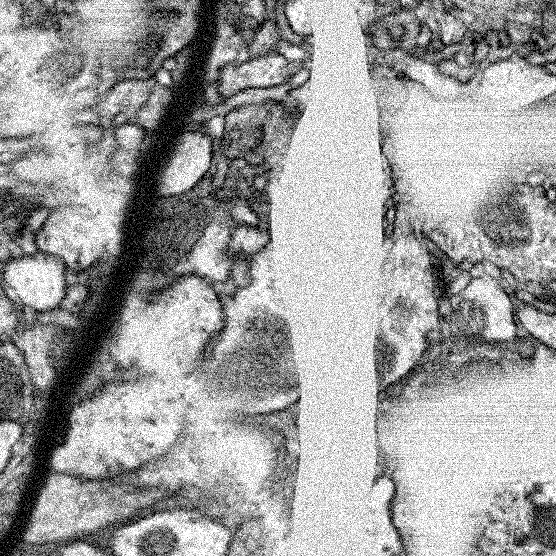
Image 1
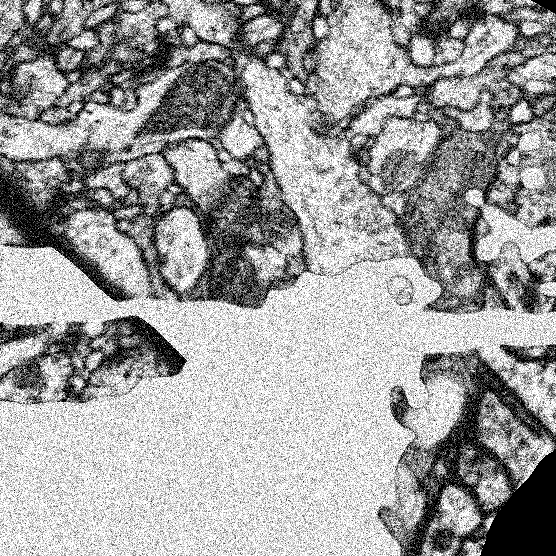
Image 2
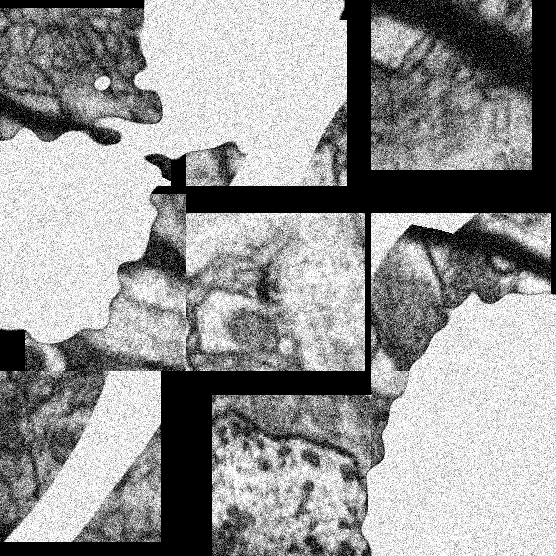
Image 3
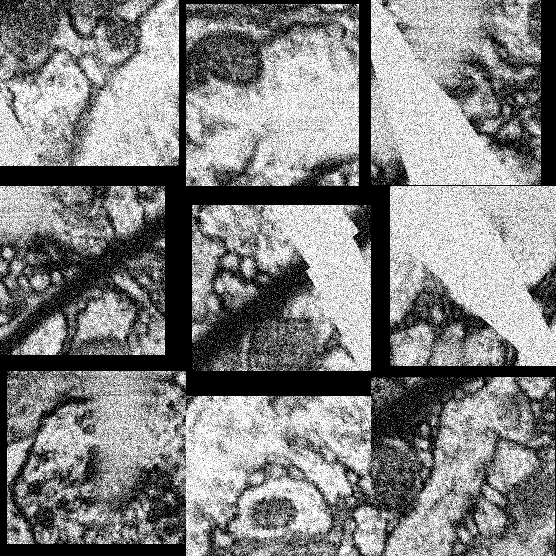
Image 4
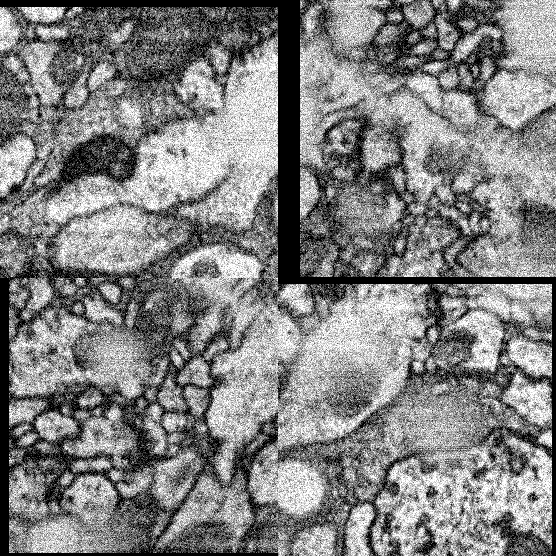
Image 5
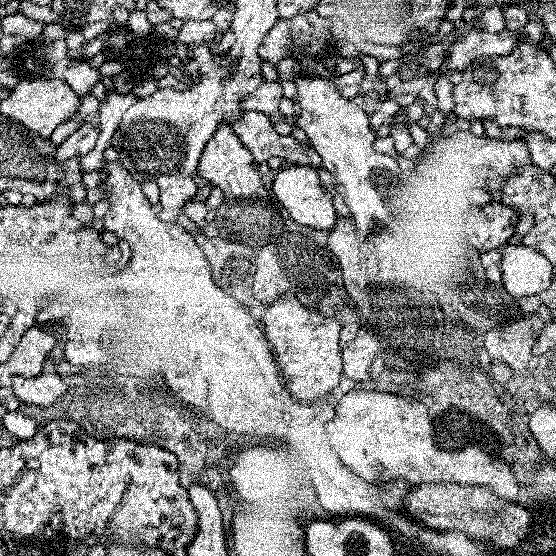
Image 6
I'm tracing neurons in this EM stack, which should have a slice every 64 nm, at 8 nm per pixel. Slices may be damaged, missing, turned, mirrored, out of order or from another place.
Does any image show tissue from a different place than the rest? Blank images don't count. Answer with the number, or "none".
none

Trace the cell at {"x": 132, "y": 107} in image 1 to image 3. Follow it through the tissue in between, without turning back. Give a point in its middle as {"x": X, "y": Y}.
{"x": 0, "y": 461}

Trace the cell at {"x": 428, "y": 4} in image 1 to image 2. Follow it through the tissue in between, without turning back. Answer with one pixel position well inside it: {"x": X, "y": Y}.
{"x": 71, "y": 58}

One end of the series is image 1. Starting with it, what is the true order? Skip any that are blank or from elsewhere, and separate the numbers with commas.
1, 5, 3, 6, 2, 4

